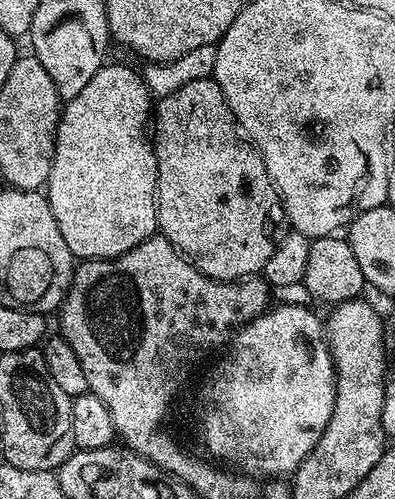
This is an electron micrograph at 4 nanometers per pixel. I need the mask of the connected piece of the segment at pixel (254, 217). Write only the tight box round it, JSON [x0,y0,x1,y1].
[154,78,286,282]

